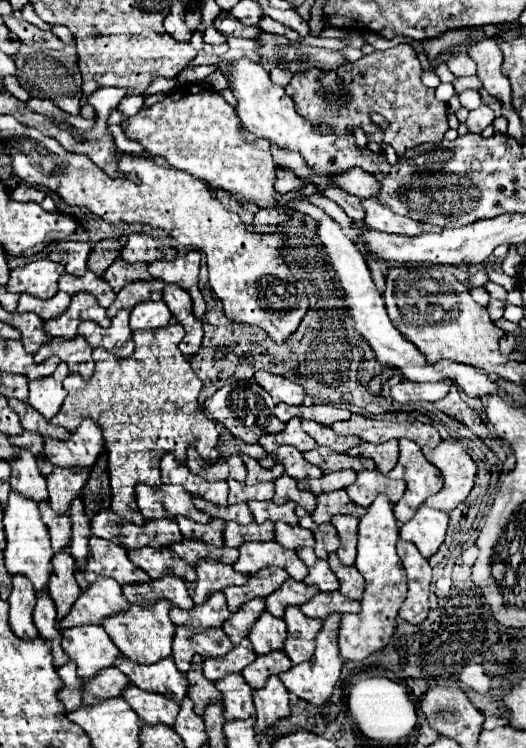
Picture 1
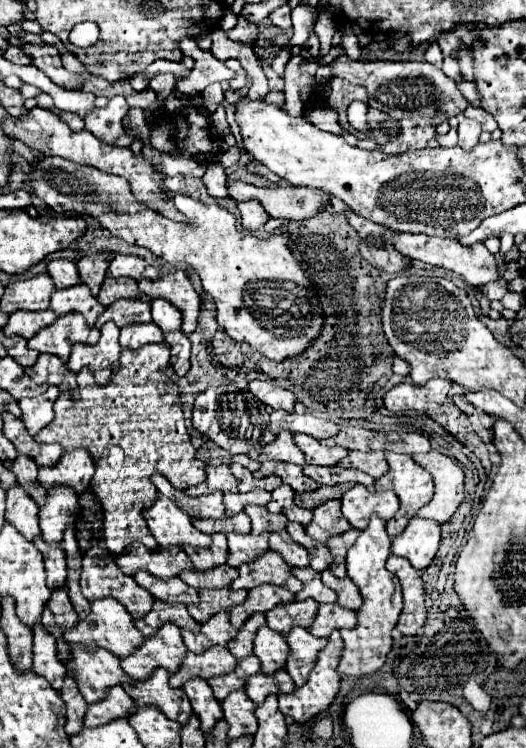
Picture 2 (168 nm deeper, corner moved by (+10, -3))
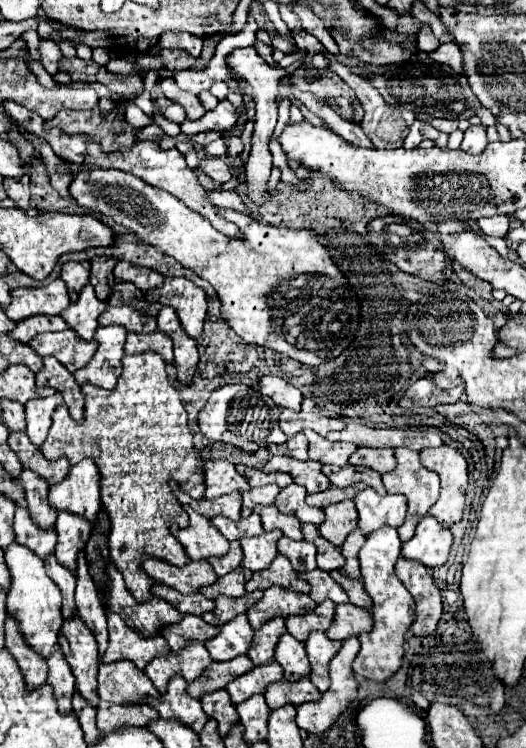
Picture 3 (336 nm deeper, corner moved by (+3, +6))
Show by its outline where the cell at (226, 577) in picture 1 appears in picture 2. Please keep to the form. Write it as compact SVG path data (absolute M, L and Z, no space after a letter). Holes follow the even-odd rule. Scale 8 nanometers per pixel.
M201 589L199 591L201 601L197 605L189 605L189 615L197 623L207 623L217 611L229 611L229 607L235 607L237 603L243 603L247 599L247 591L233 591L233 589Z

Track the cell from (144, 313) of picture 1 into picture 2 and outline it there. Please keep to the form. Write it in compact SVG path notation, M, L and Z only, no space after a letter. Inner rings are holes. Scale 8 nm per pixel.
M139 323L131 327L121 329L121 347L125 349L137 349L147 343L163 343L163 333L155 323Z

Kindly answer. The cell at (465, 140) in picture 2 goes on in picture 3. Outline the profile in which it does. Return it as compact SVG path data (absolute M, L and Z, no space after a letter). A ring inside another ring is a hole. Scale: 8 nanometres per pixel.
M470 126L464 132L464 140L462 140L462 150L468 154L480 154L484 150L484 146L488 144L488 136L486 136L486 126Z

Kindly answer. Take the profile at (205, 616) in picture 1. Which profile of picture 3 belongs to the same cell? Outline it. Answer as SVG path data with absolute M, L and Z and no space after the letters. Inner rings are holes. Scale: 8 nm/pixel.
M246 614L232 618L230 622L220 626L220 634L216 638L206 640L206 648L212 660L232 660L236 654L246 654L248 642L252 640L252 626L248 624Z

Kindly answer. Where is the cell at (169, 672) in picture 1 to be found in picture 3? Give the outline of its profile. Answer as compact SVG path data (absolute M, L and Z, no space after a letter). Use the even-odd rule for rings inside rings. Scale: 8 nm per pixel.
M172 676L166 692L160 696L148 696L146 702L152 702L150 706L156 708L162 718L180 718L196 732L200 732L208 720L200 702L186 692L186 680L182 676Z

